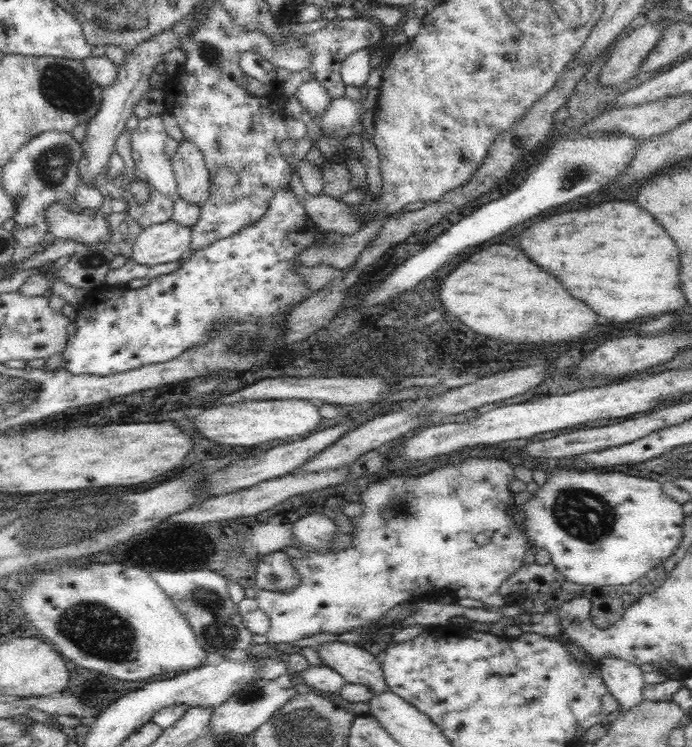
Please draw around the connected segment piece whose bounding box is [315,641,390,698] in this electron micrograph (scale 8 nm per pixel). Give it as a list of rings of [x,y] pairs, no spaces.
[[[326,642],[315,649],[324,666],[333,668],[344,683],[364,686],[374,696],[390,692],[381,659],[363,647],[344,642]]]

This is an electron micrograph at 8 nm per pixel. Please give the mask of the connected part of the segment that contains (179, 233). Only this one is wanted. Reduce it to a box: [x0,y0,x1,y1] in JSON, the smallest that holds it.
[131,220,192,266]

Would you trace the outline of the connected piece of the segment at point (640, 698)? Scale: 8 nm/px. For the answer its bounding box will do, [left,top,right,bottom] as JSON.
[598,657,646,714]

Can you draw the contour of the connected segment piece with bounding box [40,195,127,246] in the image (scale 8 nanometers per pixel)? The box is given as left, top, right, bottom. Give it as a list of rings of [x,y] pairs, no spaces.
[[[104,196],[104,204],[100,212],[94,216],[72,211],[64,202],[54,202],[41,215],[40,224],[46,230],[47,237],[58,239],[73,238],[84,246],[92,246],[98,242],[106,242],[110,237],[107,217],[127,211],[126,202],[122,199]]]

